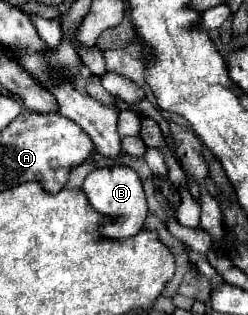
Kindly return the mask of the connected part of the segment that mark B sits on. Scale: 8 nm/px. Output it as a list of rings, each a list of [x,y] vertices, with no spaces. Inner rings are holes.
[[[115,164],[111,168],[95,168],[91,174],[87,174],[81,188],[85,190],[91,206],[99,214],[119,216],[127,222],[127,226],[103,226],[101,234],[105,234],[107,238],[129,238],[141,230],[147,216],[147,198],[145,198],[143,182],[133,168],[125,164]]]

